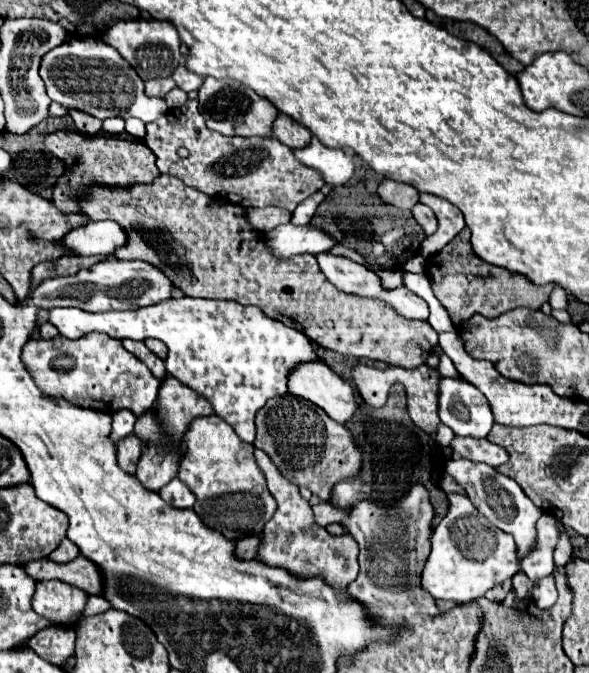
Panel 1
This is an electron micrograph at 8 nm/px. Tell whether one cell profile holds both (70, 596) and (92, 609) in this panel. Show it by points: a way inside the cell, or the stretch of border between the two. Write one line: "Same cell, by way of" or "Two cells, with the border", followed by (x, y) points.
Two cells, with the border (76, 624), (73, 624), (72, 620), (77, 619), (78, 616), (82, 614), (82, 612), (85, 612), (89, 595)

